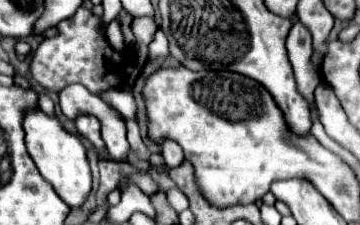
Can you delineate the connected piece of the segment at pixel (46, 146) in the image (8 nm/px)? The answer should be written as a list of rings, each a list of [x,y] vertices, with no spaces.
[[[39,109],[29,111],[25,115],[23,129],[25,129],[27,151],[29,151],[31,159],[35,161],[37,169],[41,171],[41,175],[45,177],[45,181],[49,181],[53,185],[53,189],[57,191],[57,195],[73,209],[83,205],[91,193],[91,169],[89,169],[89,161],[87,161],[81,139],[75,135],[69,135],[61,127],[57,117],[47,117]]]

